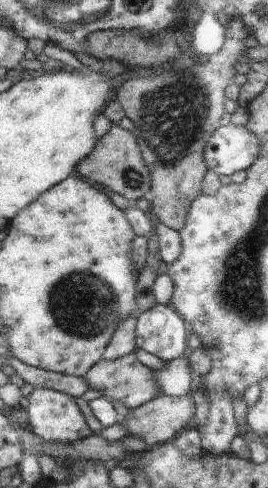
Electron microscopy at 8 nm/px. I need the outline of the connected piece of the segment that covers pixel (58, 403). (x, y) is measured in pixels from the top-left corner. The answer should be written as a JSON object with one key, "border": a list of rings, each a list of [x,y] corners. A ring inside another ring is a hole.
{"border":[[[34,388],[25,398],[24,406],[29,423],[32,425],[32,432],[36,436],[40,436],[44,442],[54,442],[54,444],[66,446],[92,438],[93,432],[84,420],[80,408],[76,405],[75,398],[67,394],[62,394],[57,390],[48,390],[48,388]]]}

